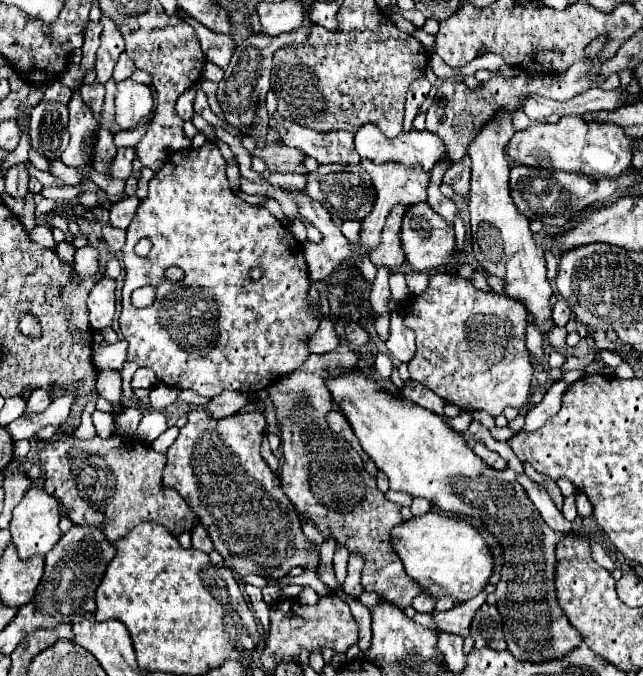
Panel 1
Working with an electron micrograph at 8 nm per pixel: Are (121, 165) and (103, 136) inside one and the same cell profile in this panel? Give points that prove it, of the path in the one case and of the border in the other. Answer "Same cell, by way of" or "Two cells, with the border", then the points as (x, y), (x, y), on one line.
Two cells, with the border (110, 176), (109, 165), (111, 164), (111, 161), (115, 158), (118, 149)

